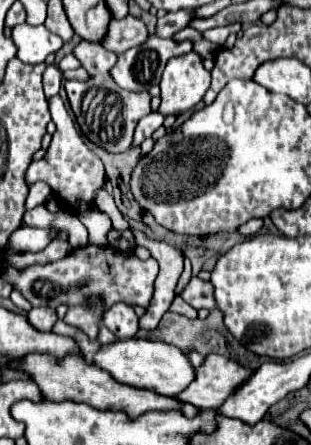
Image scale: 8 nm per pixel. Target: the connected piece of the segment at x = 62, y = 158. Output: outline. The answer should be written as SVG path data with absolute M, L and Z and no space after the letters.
M59 95L49 99L49 109L51 109L53 123L57 125L57 131L55 131L55 135L51 139L51 145L49 145L45 157L41 161L31 163L25 177L27 177L27 183L35 183L35 181L49 183L53 193L59 195L61 205L65 209L69 209L69 211L75 211L75 201L77 199L83 199L87 203L95 201L95 193L105 181L105 169L103 169L101 159L83 143L81 135L75 129L73 119L69 117L65 104L61 101Z

